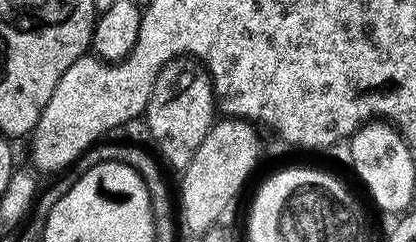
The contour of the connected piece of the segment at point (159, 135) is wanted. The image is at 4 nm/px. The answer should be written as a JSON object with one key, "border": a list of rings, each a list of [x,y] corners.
{"border":[[[189,56],[173,58],[166,62],[150,90],[150,99],[144,115],[144,123],[146,122],[147,128],[150,129],[150,138],[154,141],[153,149],[157,157],[171,171],[185,170],[192,156],[196,156],[196,148],[200,148],[204,136],[208,136],[215,121],[214,85],[211,84],[205,69]]]}

